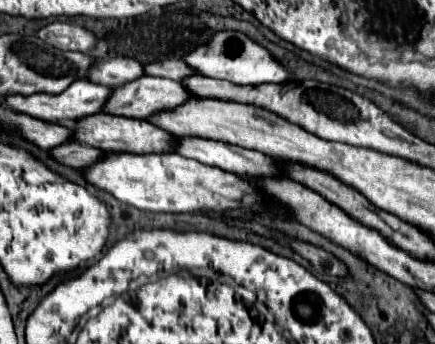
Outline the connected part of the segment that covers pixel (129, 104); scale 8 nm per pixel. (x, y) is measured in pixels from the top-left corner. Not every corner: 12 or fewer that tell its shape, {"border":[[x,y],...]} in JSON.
{"border":[[142,76],[114,88],[104,112],[144,120],[194,94],[182,82]]}

